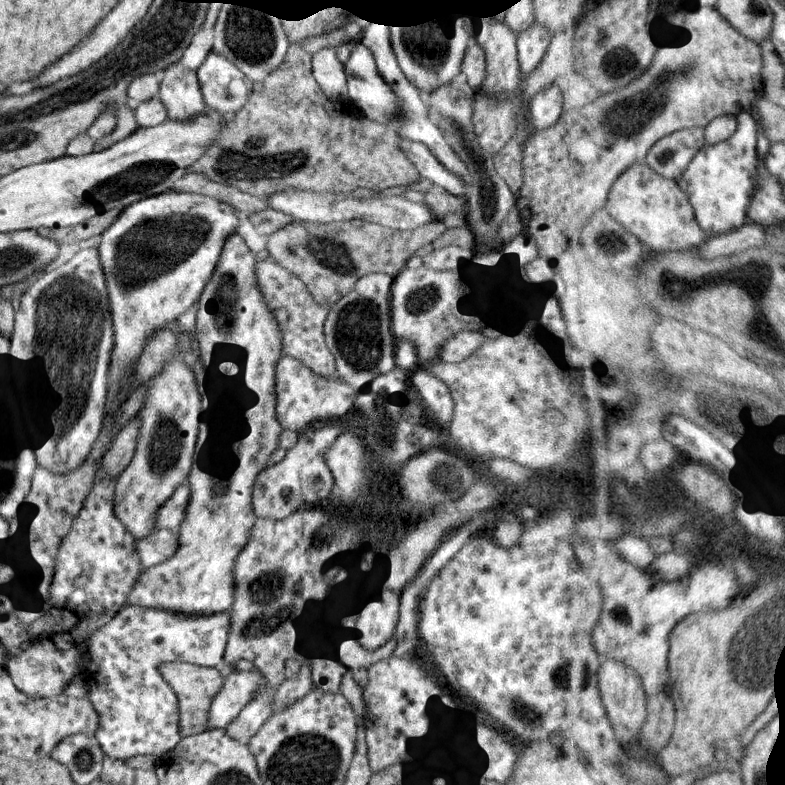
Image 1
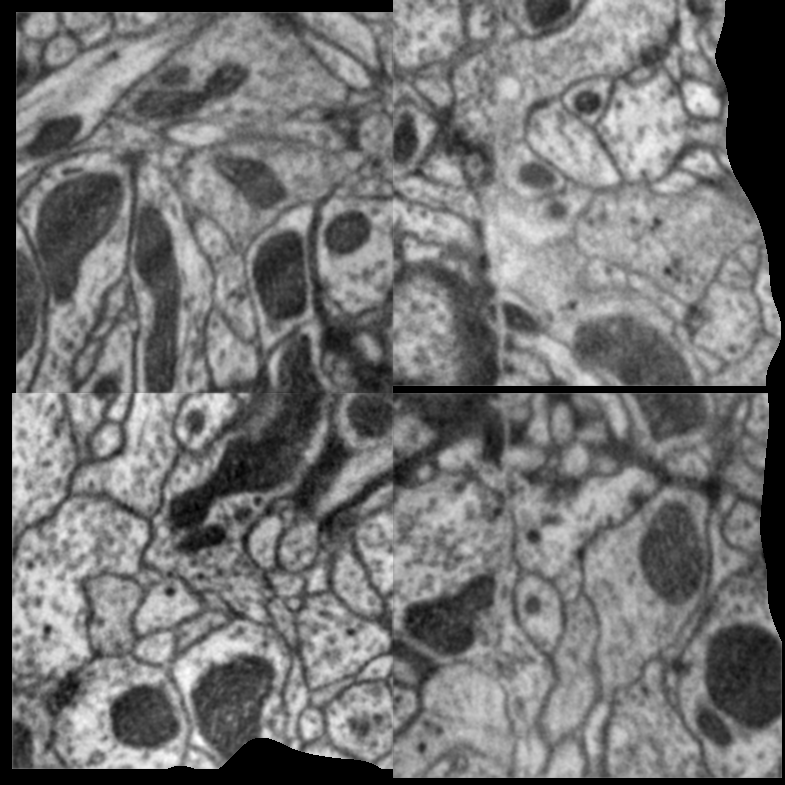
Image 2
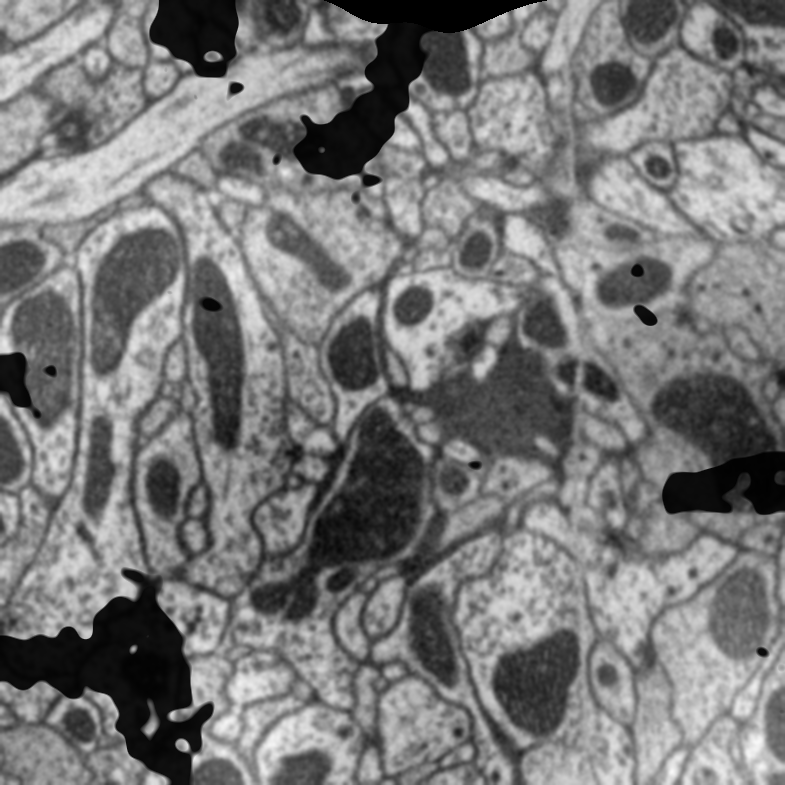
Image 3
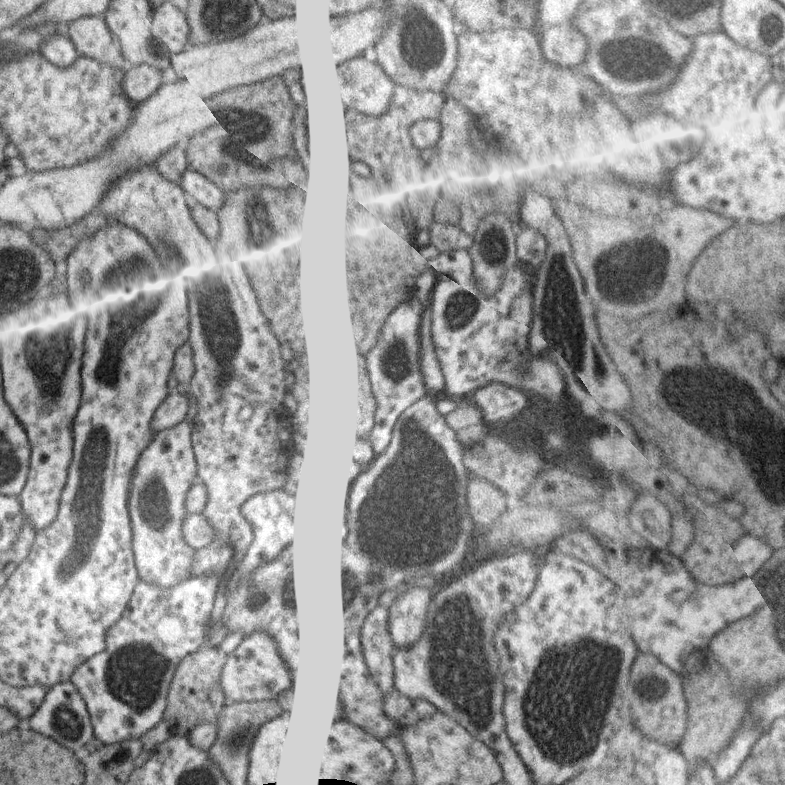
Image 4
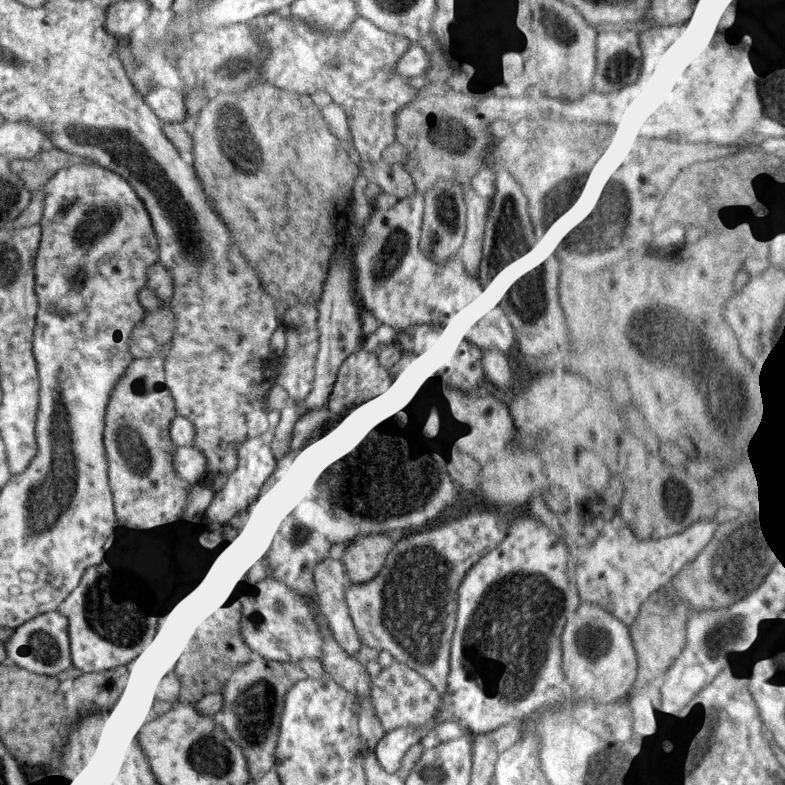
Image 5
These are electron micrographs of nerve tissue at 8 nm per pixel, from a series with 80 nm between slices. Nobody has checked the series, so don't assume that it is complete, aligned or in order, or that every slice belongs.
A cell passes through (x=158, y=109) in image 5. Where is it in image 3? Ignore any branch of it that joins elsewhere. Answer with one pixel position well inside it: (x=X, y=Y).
(x=231, y=187)

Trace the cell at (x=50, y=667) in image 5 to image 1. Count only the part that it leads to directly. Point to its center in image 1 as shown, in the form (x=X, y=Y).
(x=82, y=757)

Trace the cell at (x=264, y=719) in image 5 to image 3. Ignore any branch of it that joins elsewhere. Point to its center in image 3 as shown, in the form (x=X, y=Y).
(x=256, y=718)

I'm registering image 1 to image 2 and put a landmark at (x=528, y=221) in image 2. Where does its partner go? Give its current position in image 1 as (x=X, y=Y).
(x=607, y=282)

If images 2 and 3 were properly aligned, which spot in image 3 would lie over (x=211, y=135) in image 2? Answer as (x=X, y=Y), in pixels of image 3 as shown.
(x=276, y=204)

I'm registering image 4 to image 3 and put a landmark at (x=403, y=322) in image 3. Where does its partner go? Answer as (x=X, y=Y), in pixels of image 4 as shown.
(x=448, y=327)

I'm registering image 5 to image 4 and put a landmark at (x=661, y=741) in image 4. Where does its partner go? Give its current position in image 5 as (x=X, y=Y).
(x=605, y=689)

